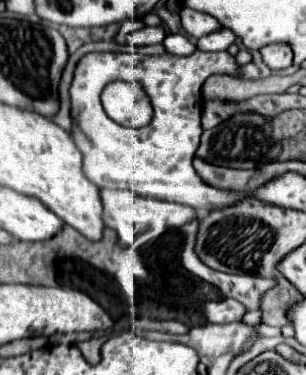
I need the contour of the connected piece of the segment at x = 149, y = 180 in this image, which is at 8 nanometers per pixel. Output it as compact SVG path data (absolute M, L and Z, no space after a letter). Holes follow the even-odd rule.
M195 50L189 56L175 56L169 52L159 54L159 56L143 56L143 54L131 54L131 52L85 54L75 66L73 82L69 88L71 108L79 108L79 114L77 114L73 128L71 128L71 138L77 144L79 152L83 154L85 176L99 188L129 188L141 196L187 204L195 210L211 212L213 208L223 208L223 206L231 206L231 204L239 202L243 198L241 194L231 194L231 192L217 190L217 188L203 184L203 180L197 176L197 172L191 164L200 144L200 135L203 132L201 128L201 86L213 74L241 76L241 66L237 64L235 56L231 56L229 52L199 52L199 50ZM117 80L141 84L141 88L147 92L151 106L153 106L151 124L135 130L135 128L127 128L127 126L113 122L105 114L105 110L99 102L99 96L109 82L117 82Z

